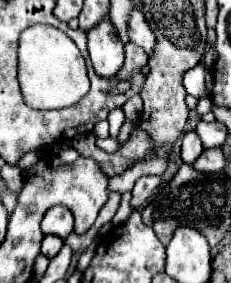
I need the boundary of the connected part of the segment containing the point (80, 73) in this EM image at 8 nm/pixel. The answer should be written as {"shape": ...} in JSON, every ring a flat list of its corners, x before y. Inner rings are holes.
{"shape":[[32,25,20,35,18,83,32,109,60,109,78,103,90,89,86,63,72,39,56,27]]}

